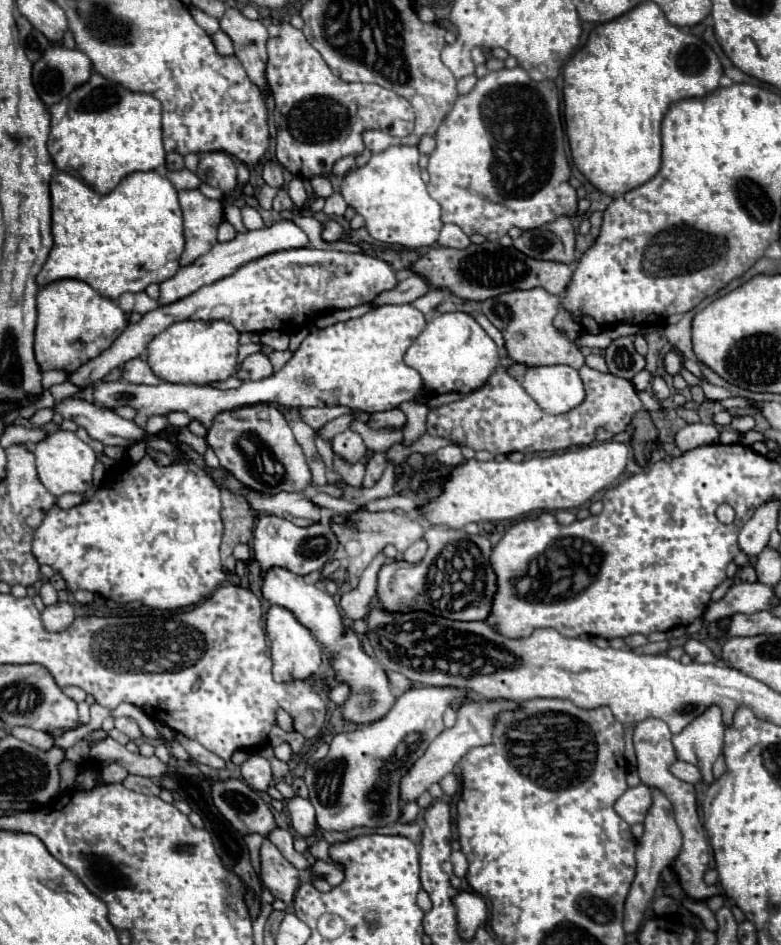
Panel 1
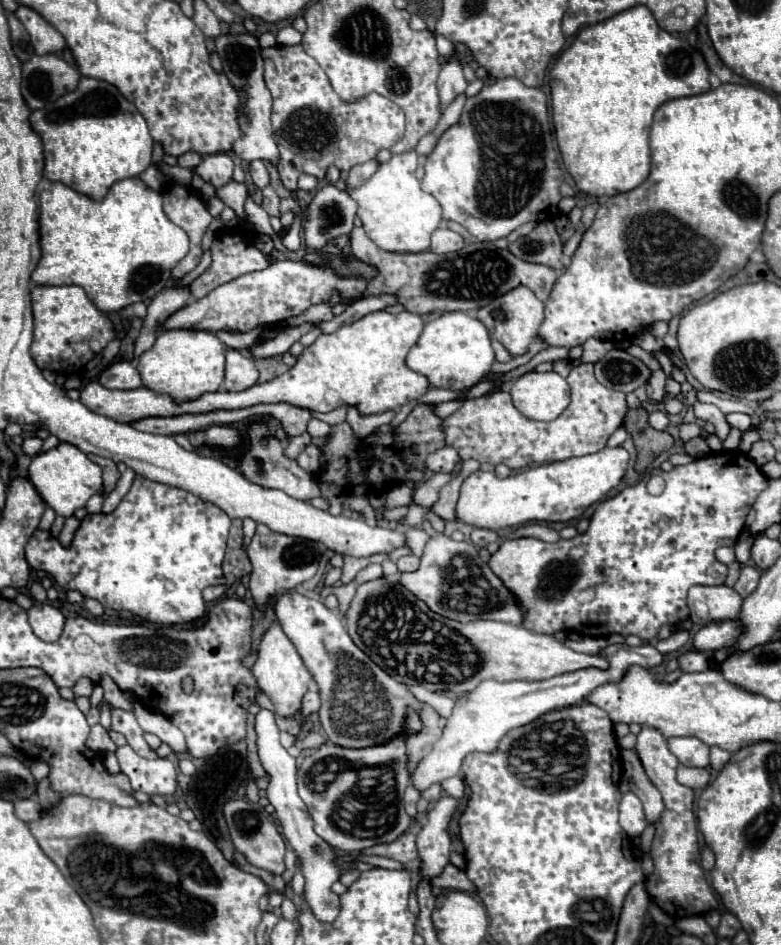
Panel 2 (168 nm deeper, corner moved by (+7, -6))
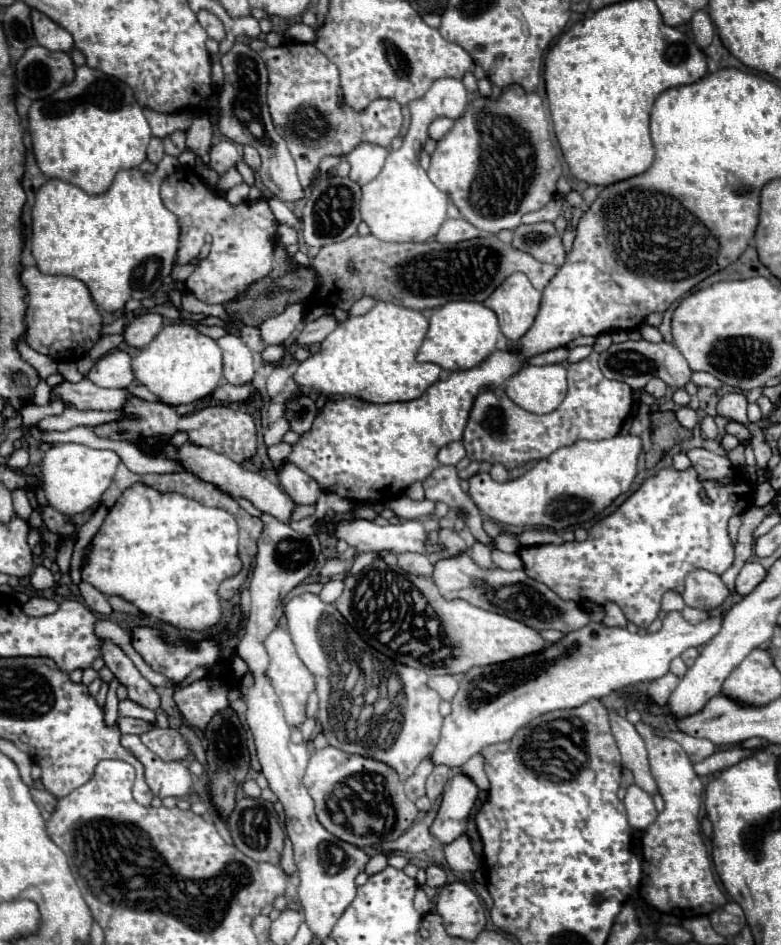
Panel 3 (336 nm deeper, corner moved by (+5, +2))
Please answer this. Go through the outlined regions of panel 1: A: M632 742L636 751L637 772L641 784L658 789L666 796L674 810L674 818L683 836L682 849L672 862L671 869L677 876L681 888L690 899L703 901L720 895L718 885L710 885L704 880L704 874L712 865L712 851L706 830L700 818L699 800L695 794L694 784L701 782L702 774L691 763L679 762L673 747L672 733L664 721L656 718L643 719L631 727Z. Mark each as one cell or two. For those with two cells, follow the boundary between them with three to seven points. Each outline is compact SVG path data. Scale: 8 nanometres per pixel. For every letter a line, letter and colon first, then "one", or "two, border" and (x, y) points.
A: two, border (677, 761), (673, 762), (668, 769), (676, 777), (693, 784)

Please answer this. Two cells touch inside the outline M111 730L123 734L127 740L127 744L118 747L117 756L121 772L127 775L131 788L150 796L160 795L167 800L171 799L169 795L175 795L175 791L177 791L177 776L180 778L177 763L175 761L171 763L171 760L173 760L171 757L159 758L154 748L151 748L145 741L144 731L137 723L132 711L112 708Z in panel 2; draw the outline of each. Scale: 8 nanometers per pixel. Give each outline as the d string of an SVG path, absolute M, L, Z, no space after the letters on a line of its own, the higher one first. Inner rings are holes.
M112 708L111 730L117 731L127 740L127 744L145 759L157 759L159 755L151 748L144 738L144 731L137 723L137 719L132 711L125 709Z
M129 744L118 747L117 756L121 772L127 775L131 788L147 795L160 795L167 800L177 791L177 763L171 757L145 759L135 753Z

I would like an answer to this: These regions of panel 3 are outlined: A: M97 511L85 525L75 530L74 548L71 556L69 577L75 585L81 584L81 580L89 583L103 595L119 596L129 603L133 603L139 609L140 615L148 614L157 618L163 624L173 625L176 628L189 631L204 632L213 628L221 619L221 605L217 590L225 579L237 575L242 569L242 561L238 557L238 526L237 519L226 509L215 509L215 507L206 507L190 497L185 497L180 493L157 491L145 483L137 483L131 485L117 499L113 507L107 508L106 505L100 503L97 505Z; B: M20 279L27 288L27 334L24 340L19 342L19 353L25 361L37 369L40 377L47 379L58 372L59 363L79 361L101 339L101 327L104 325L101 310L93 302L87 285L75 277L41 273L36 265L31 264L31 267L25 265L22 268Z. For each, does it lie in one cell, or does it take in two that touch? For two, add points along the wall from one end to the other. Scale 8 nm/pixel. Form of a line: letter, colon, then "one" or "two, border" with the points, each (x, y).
A: two, border (110, 508), (84, 551), (81, 566), (82, 579)
B: two, border (23, 340), (34, 350), (50, 356), (58, 363)

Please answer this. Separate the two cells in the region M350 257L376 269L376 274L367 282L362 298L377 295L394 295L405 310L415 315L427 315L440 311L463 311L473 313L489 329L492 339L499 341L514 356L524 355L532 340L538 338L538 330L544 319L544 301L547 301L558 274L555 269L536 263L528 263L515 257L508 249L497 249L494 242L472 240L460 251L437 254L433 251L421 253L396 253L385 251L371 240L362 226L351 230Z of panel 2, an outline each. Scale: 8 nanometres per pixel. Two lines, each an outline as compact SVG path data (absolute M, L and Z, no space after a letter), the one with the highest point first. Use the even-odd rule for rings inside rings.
M354 226L351 230L350 245L350 257L376 269L375 276L367 282L366 292L363 292L362 298L377 295L394 295L405 310L409 311L409 313L415 313L415 315L427 315L436 311L440 311L441 313L463 311L474 314L484 305L489 305L491 301L503 296L504 293L508 293L511 289L519 287L519 285L524 285L528 289L531 289L539 301L544 302L547 301L558 278L555 269L523 261L523 259L515 257L508 249L497 249L494 242L472 240L470 244L463 246L463 249L460 249L460 251L446 254L437 254L430 250L421 253L396 253L381 249L365 234L362 226Z
M519 285L494 299L489 305L484 305L474 315L489 329L492 339L499 341L512 355L518 356L524 355L532 340L538 338L537 333L544 319L544 309L544 302L539 301L531 289Z

